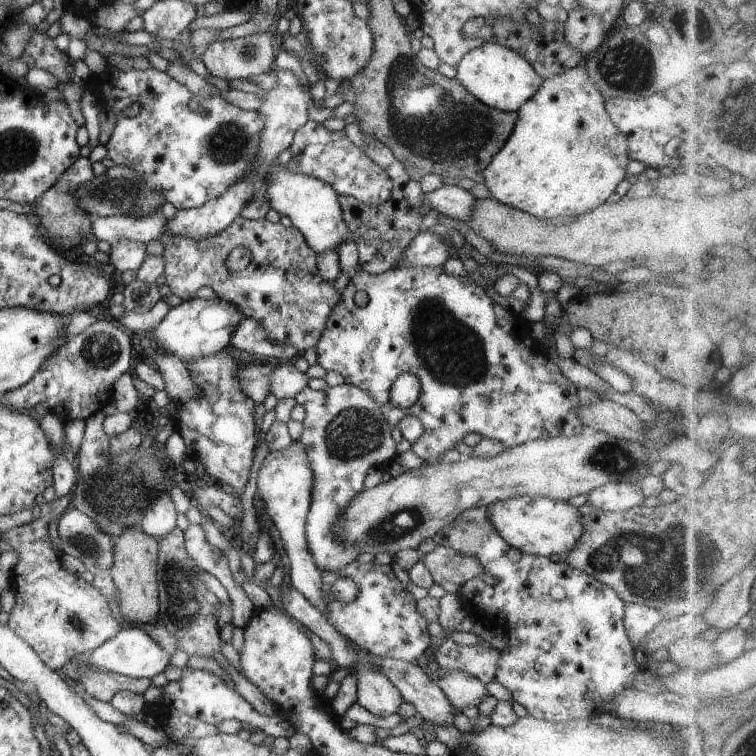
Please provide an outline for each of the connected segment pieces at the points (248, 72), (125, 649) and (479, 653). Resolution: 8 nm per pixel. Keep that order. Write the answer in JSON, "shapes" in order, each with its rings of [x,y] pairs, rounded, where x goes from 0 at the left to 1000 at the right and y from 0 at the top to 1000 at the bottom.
{"shapes":[[[[366,26],[351,42],[333,44],[310,53],[286,53],[272,62],[265,73],[276,98],[296,106],[323,106],[333,101],[358,97],[364,91],[362,61],[360,52],[365,44]]],[[[168,831],[159,833],[153,841],[143,844],[138,852],[120,861],[116,870],[108,870],[108,873],[101,873],[101,876],[91,873],[75,889],[85,894],[85,897],[90,897],[90,899],[98,899],[98,902],[106,901],[108,886],[122,886],[122,884],[124,886],[135,886],[135,889],[138,886],[140,889],[151,889],[151,892],[159,892],[159,894],[183,898],[196,897],[198,899],[202,894],[220,886],[225,878],[225,870],[228,868],[190,833],[185,831]]],[[[590,844],[578,857],[575,873],[585,886],[611,886],[643,906],[655,899],[661,861],[644,853],[615,854]]]]}

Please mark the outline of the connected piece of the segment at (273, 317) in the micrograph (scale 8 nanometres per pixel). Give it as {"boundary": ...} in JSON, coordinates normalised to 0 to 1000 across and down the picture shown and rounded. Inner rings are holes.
{"boundary":[[[315,286],[304,299],[299,299],[294,307],[275,312],[270,317],[257,317],[257,315],[241,315],[230,312],[217,323],[217,347],[220,374],[225,380],[226,389],[238,392],[247,398],[259,393],[259,386],[265,381],[278,378],[280,384],[310,402],[323,419],[341,423],[358,452],[365,455],[384,455],[401,468],[407,460],[418,459],[418,452],[425,450],[425,442],[438,418],[439,409],[447,399],[451,399],[451,389],[442,380],[443,373],[431,373],[419,353],[419,336],[407,325],[405,315],[388,299],[377,300],[373,295],[360,295],[352,290],[328,291]],[[313,325],[323,325],[331,331],[333,344],[323,357],[315,360],[302,360],[299,344],[304,333]]]}

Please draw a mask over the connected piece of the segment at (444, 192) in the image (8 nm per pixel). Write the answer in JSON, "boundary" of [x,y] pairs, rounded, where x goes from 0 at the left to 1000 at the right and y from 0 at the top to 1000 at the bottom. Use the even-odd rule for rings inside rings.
{"boundary":[[[587,245],[567,257],[561,255],[561,269],[569,275],[616,295],[622,294],[624,272],[630,263],[620,251],[607,246]]]}

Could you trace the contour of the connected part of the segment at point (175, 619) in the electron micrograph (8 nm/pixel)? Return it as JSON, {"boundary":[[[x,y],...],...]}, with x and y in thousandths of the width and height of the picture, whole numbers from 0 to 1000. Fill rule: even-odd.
{"boundary":[[[233,697],[222,709],[210,716],[212,735],[209,735],[209,772],[212,821],[230,844],[234,860],[246,862],[246,868],[267,868],[280,870],[292,860],[291,828],[283,817],[292,794],[272,778],[272,772],[259,762],[263,749],[251,738],[243,725],[243,705]]]}

